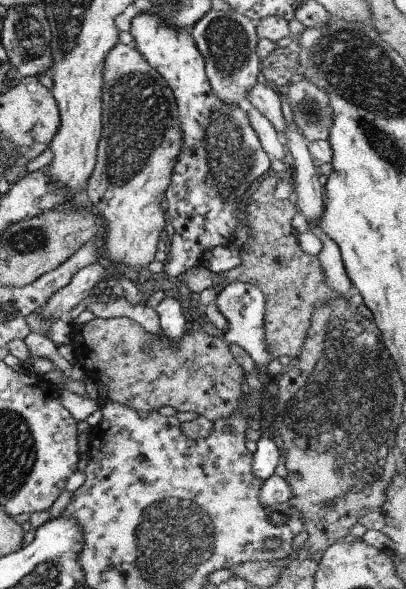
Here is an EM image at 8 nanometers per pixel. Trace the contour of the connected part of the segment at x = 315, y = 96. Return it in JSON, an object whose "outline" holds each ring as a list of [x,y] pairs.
{"outline":[[[300,73],[282,89],[292,112],[292,120],[306,142],[327,141],[332,123],[332,108],[325,91]]]}

